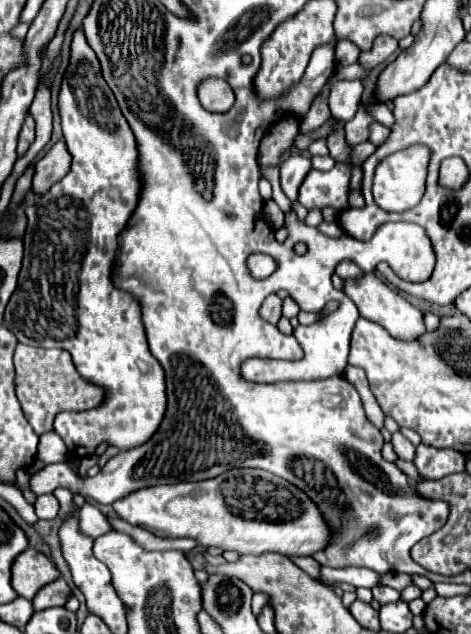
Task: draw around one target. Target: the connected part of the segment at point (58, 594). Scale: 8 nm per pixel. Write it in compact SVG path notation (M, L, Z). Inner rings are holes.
M60 577L60 579L48 583L46 587L42 587L36 593L32 603L34 603L36 611L44 611L44 609L50 609L50 607L62 607L62 605L66 605L70 595L72 595L72 591L70 591L68 583Z

